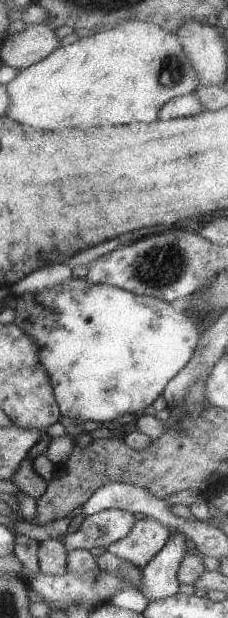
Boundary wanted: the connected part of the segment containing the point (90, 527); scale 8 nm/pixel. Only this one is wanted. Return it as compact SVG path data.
M110 508L97 514L88 511L79 529L59 537L64 541L66 551L92 547L107 548L111 543L126 537L136 523L132 512Z

